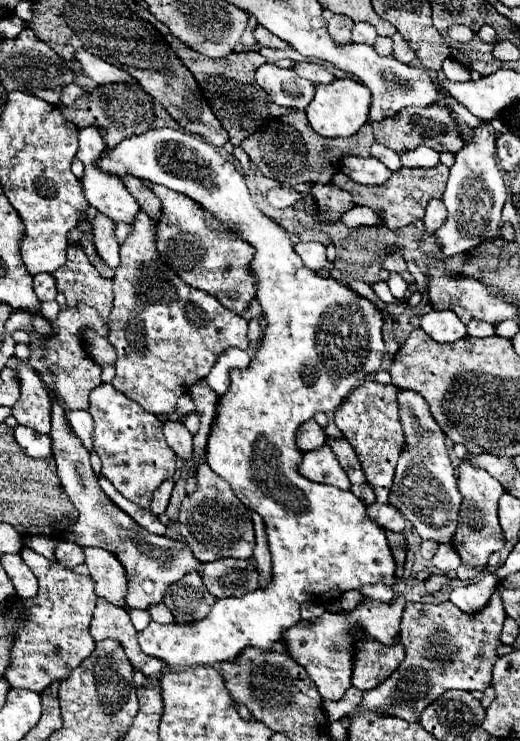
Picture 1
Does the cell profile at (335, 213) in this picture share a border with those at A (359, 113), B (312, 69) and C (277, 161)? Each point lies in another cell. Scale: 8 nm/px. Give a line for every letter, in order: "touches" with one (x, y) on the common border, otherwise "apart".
A: apart
B: apart
C: touches (319, 182)

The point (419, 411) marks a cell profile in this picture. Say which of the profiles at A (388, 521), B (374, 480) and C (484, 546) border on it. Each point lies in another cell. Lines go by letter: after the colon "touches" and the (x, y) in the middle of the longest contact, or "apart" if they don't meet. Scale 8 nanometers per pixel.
A: touches (398, 511)
B: touches (404, 443)
C: touches (459, 507)

